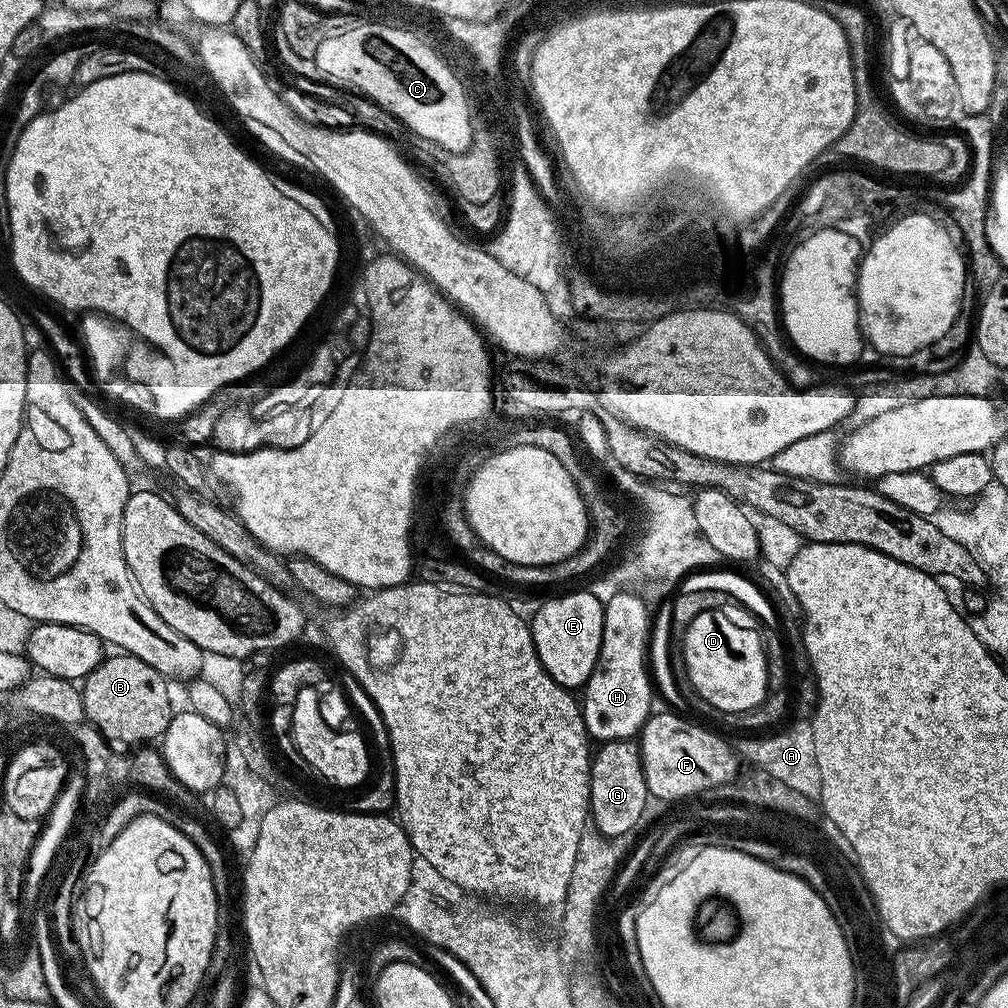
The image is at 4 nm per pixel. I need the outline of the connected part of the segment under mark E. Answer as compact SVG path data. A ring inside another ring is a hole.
M588 590L556 596L530 616L532 641L542 666L563 688L583 689L598 663L604 633L604 604Z

